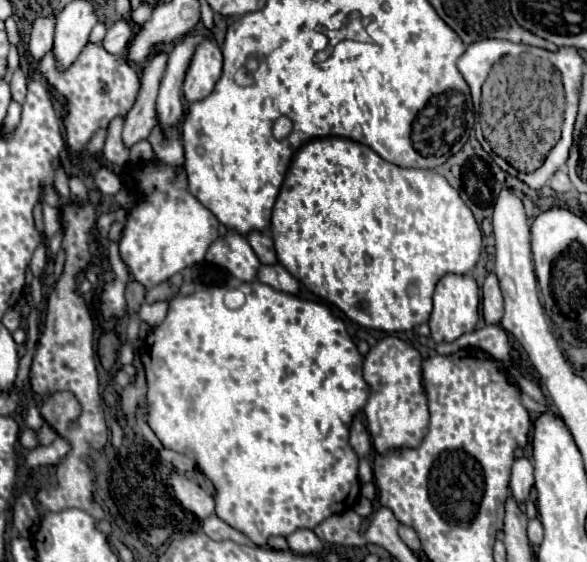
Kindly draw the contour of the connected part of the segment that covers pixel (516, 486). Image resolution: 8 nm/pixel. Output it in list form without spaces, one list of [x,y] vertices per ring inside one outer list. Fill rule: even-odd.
[[[516,458],[512,464],[512,476],[510,476],[510,492],[518,502],[524,502],[530,494],[530,488],[534,486],[534,474],[532,464],[528,458]]]

